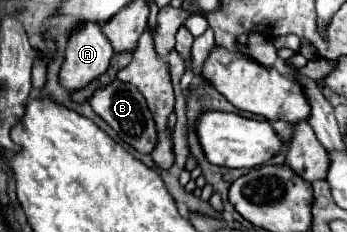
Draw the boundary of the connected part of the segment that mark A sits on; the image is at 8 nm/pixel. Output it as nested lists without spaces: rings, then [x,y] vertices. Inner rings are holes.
[[[88,22],[76,30],[66,42],[66,54],[60,68],[60,84],[76,92],[108,70],[112,46],[104,38],[100,24]]]

